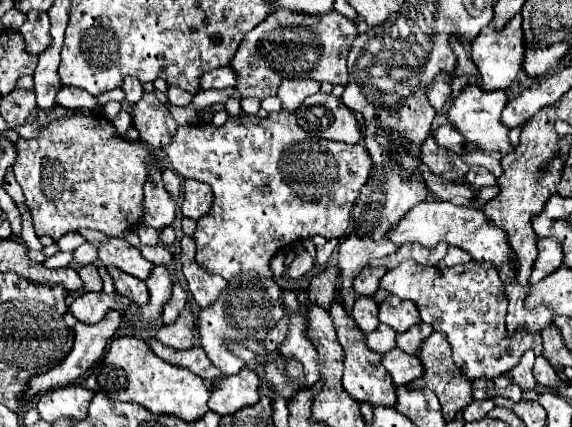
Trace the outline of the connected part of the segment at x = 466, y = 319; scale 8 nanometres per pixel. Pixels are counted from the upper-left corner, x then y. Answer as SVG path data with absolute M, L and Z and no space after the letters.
M405 260L381 278L381 288L399 298L413 300L419 308L421 320L431 324L437 332L447 334L453 348L453 360L471 380L481 376L495 380L517 366L527 350L533 350L535 356L541 356L543 352L541 334L529 334L521 328L515 334L507 332L507 296L499 272L491 262L471 260L451 268L439 268Z

